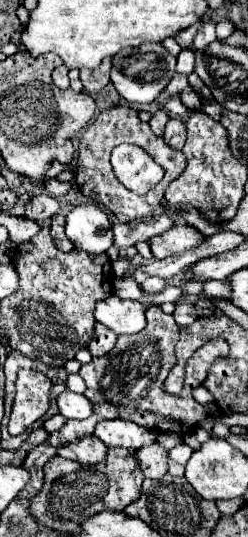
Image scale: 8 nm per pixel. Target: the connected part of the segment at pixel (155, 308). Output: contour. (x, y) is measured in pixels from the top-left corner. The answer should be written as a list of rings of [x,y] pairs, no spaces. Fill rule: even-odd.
[[[151,305],[147,309],[147,327],[131,337],[119,337],[117,345],[109,351],[109,355],[103,357],[93,357],[89,363],[81,365],[79,375],[87,383],[85,395],[93,401],[93,415],[85,421],[67,421],[61,431],[57,431],[57,445],[51,445],[49,441],[37,445],[25,459],[25,469],[29,469],[31,479],[21,491],[19,497],[31,499],[35,493],[41,491],[43,483],[43,467],[49,459],[57,455],[57,449],[65,443],[71,443],[75,439],[83,439],[93,435],[95,425],[105,419],[127,419],[139,425],[147,425],[155,431],[171,431],[171,433],[189,433],[195,431],[203,419],[209,417],[207,409],[201,407],[193,399],[193,389],[203,385],[207,379],[207,371],[217,359],[229,355],[229,343],[223,339],[213,339],[201,347],[199,353],[195,353],[189,359],[187,365],[187,375],[185,375],[185,385],[179,397],[165,397],[163,393],[163,381],[169,373],[169,369],[175,365],[175,319],[173,315],[163,313],[159,305]]]

